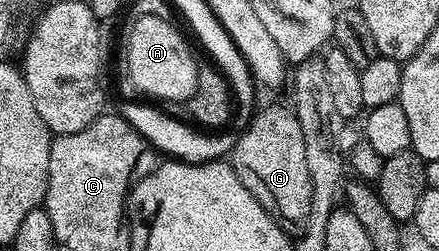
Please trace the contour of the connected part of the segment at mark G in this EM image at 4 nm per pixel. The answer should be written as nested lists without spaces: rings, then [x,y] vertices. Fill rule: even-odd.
[[[270,104],[254,112],[249,123],[242,128],[243,132],[237,133],[232,167],[240,182],[244,182],[244,186],[260,202],[260,206],[264,206],[266,212],[287,225],[302,226],[312,203],[312,178],[308,174],[307,159],[304,158],[300,122],[295,113],[286,108]]]

